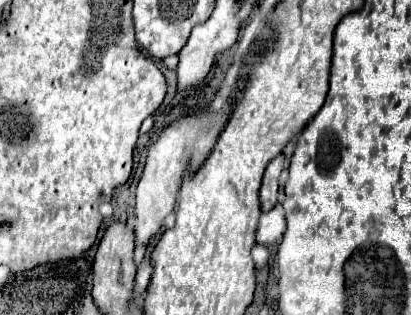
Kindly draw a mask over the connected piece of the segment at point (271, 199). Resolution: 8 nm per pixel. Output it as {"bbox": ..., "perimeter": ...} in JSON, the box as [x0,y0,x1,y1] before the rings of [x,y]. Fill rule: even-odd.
{"bbox":[259,156,283,212],"perimeter":[[[277,156],[271,160],[271,164],[265,170],[259,200],[261,200],[261,210],[269,212],[277,204],[277,194],[279,194],[279,176],[283,172],[283,156]]]}

